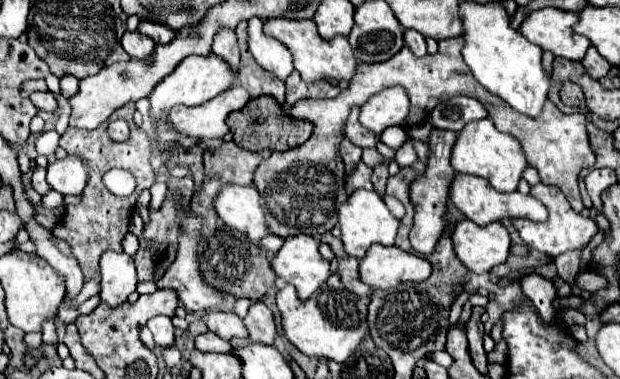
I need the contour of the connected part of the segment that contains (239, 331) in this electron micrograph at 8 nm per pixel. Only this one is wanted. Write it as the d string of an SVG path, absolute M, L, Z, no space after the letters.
M210 312L206 320L208 330L218 334L224 340L230 338L246 338L248 330L242 324L242 318L238 318L234 312Z

